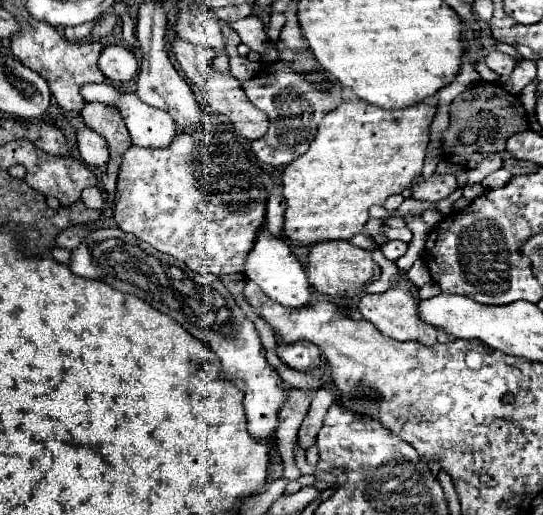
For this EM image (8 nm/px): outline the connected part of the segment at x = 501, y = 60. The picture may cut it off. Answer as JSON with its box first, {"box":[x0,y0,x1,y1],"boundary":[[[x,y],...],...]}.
{"box":[485,52,515,76],"boundary":[[[491,52],[487,58],[485,58],[485,64],[497,72],[499,76],[507,76],[513,72],[513,66],[515,66],[515,60],[509,56],[509,54],[503,54],[503,52]]]}

